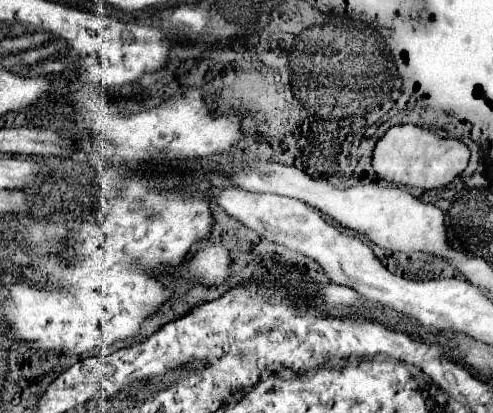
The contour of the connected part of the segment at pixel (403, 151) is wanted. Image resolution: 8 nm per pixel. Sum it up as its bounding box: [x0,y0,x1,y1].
[372,125,470,189]

